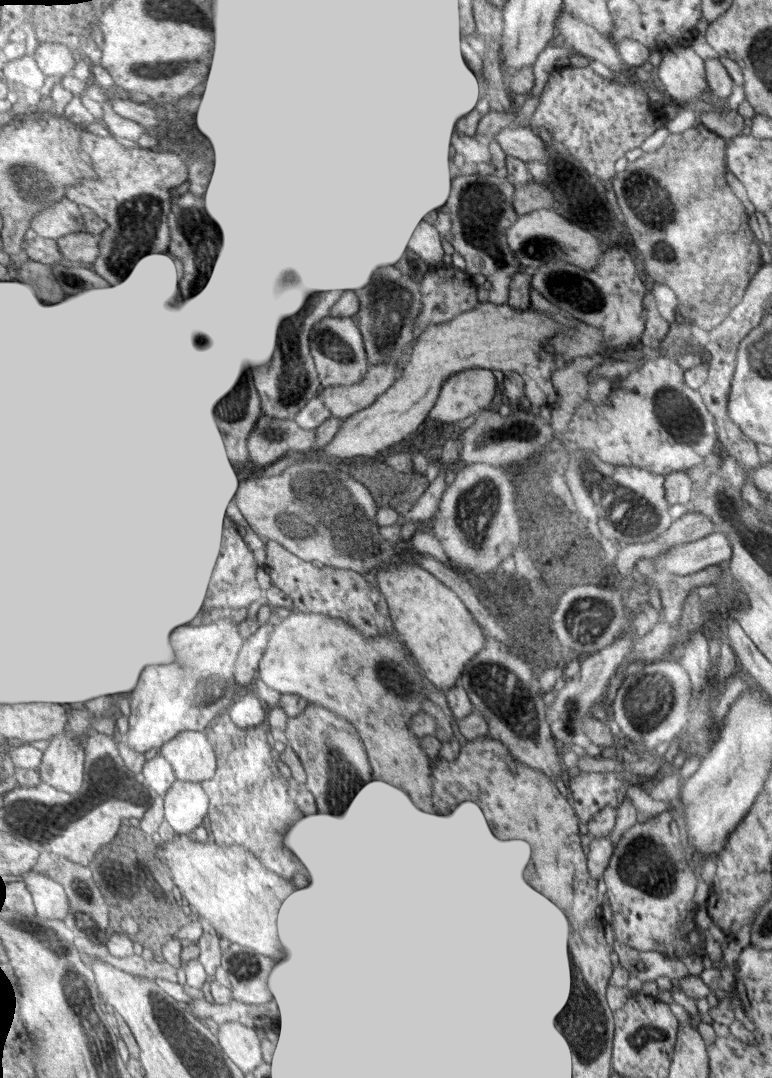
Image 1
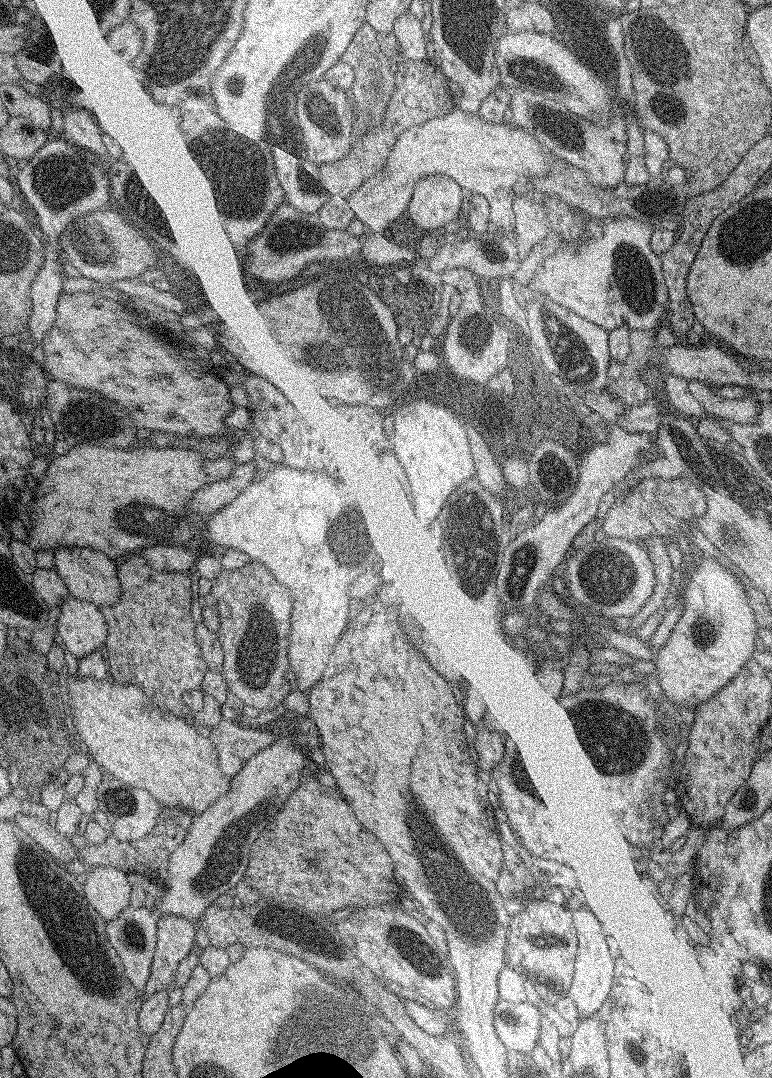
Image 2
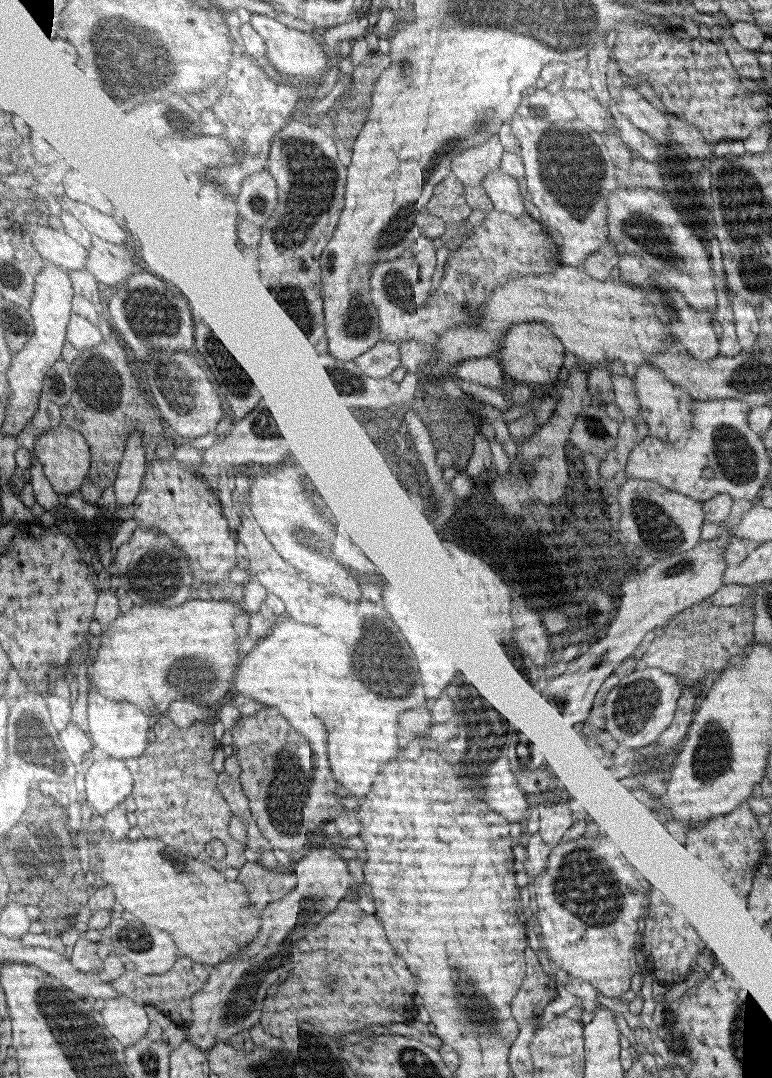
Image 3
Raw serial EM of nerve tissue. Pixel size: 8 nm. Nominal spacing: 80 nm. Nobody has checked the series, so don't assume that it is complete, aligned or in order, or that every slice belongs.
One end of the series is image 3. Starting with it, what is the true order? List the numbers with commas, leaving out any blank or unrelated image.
3, 2, 1

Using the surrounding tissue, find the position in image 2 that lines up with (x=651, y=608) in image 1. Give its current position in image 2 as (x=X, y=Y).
(x=605, y=484)

